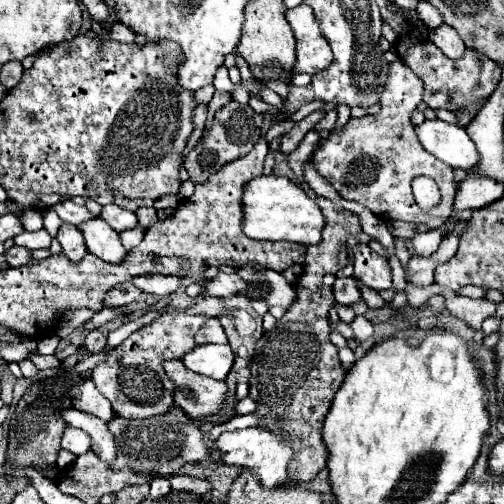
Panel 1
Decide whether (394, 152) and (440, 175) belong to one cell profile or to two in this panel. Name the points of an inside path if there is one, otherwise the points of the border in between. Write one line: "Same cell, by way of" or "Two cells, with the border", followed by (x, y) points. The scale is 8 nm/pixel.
Same cell, by way of (415, 170)

